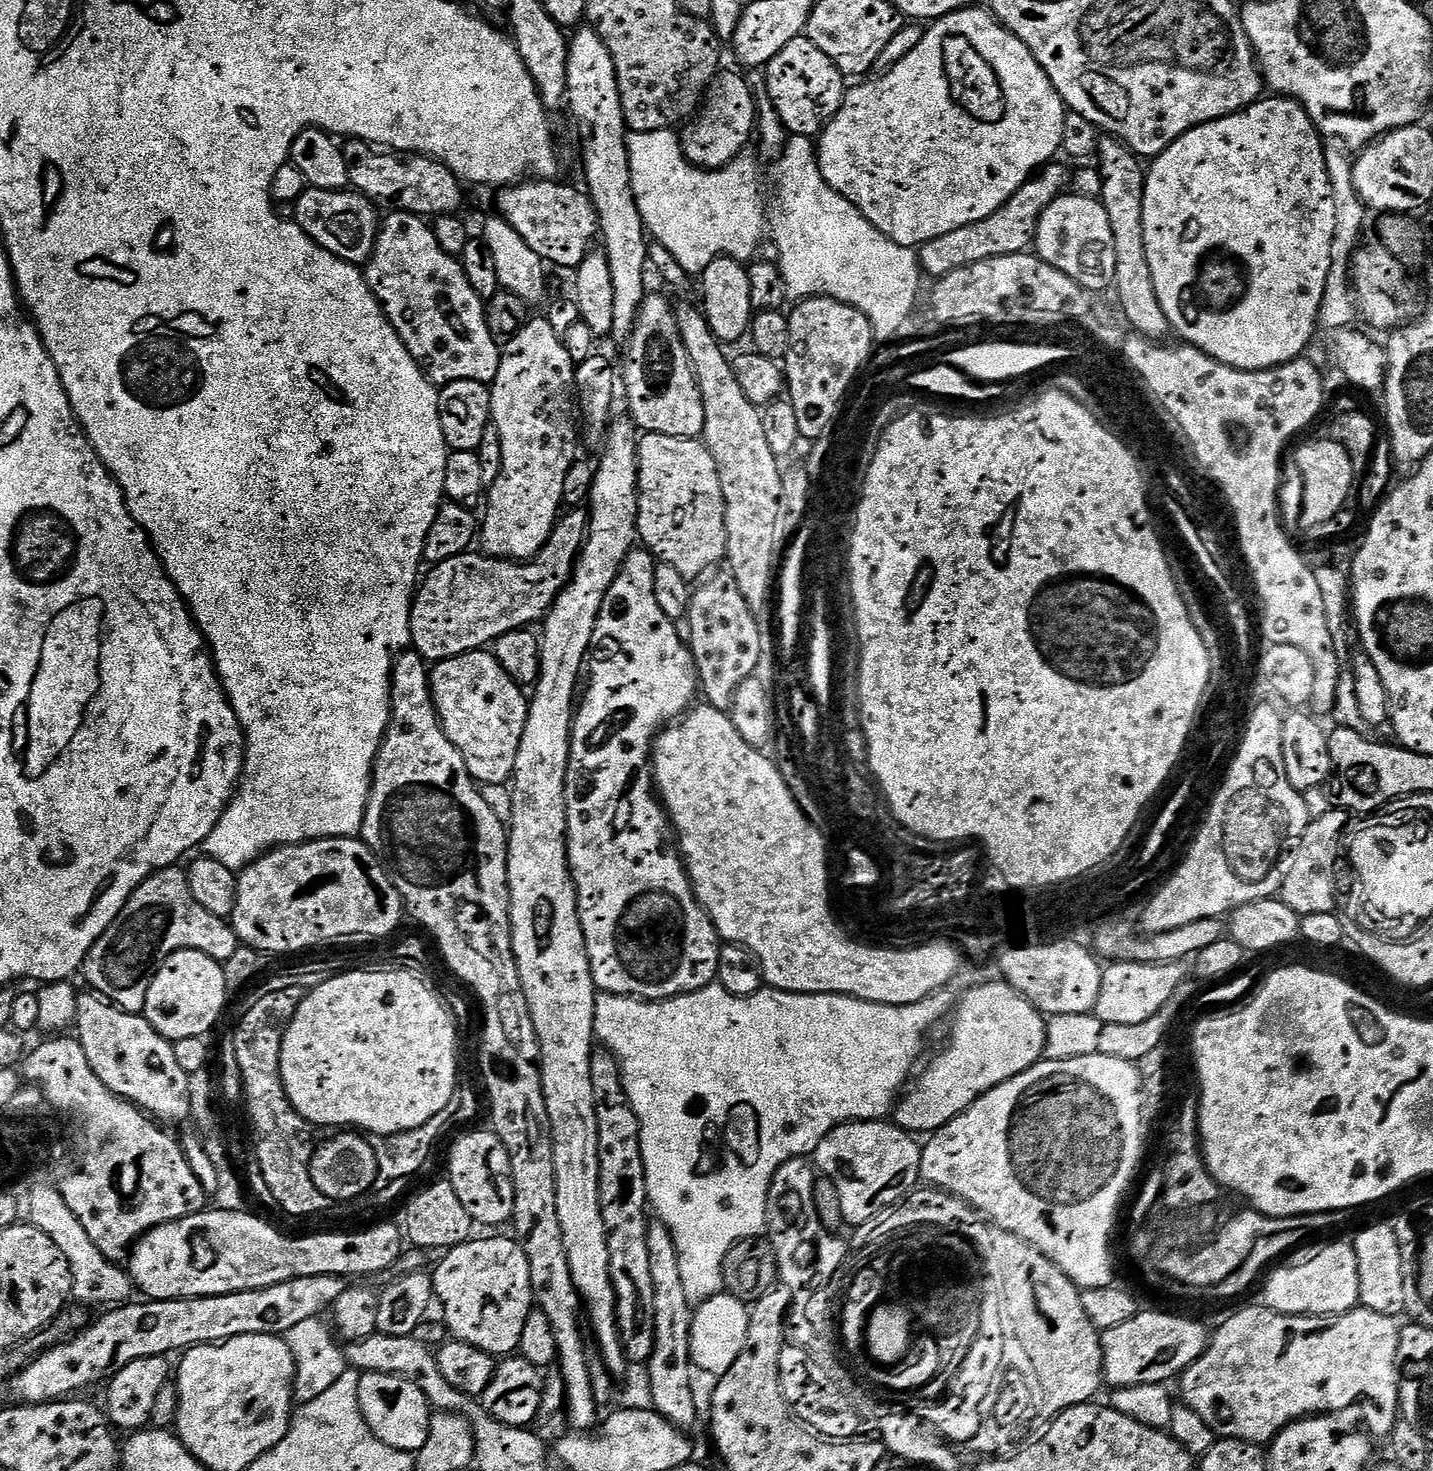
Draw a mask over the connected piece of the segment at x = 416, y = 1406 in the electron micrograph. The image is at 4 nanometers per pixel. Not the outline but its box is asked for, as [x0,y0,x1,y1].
[358,1372,434,1452]

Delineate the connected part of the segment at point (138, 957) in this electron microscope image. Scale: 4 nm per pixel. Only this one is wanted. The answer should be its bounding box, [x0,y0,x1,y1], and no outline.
[84,867,238,1013]

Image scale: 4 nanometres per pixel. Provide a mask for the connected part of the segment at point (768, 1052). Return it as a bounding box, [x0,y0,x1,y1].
[594,982,954,1302]

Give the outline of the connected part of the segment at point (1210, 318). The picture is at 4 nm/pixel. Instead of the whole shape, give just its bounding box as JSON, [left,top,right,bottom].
[1142,94,1334,372]

